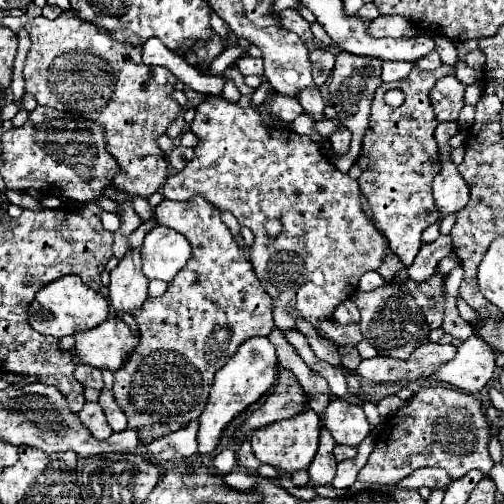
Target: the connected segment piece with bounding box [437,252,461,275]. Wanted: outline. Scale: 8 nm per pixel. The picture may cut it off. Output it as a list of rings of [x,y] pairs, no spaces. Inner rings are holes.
[[[451,253],[448,257],[445,257],[437,266],[438,271],[443,275],[447,275],[451,270],[460,266],[460,260],[456,257],[455,253]]]

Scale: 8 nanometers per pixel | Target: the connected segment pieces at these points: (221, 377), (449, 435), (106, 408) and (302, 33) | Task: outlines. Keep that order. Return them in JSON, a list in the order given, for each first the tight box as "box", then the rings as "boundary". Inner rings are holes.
[{"box":[198,337,276,453],"boundary":[[[252,337],[240,345],[236,355],[214,375],[206,409],[198,419],[198,453],[214,453],[222,437],[222,431],[228,427],[228,423],[270,391],[270,387],[276,383],[276,363],[276,349],[266,337]]]},{"box":[358,385,494,485],"boundary":[[[442,385],[426,387],[386,421],[366,467],[358,473],[358,481],[394,485],[394,481],[422,467],[442,467],[454,479],[464,477],[470,469],[488,473],[494,465],[488,453],[488,437],[490,425],[474,395]]]},{"box":[98,389,126,433],"boundary":[[[102,389],[98,403],[100,403],[100,407],[102,407],[104,415],[106,415],[106,421],[108,421],[108,425],[112,427],[112,431],[114,431],[114,433],[124,431],[124,429],[126,429],[126,415],[124,415],[122,409],[116,405],[116,401],[114,401],[114,397],[112,397],[112,391]]]},{"box":[280,9,314,43],"boundary":[[[284,9],[280,13],[280,23],[288,31],[294,31],[300,39],[304,39],[304,43],[310,43],[314,39],[314,35],[310,31],[310,23],[296,9]]]}]

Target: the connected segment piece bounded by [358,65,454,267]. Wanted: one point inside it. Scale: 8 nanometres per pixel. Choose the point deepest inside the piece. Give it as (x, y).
(398, 155)

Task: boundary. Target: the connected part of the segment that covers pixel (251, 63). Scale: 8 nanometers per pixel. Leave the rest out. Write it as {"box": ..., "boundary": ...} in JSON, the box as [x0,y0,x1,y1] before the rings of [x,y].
{"box":[236,53,264,75],"boundary":[[[250,53],[242,55],[242,57],[236,61],[236,65],[238,65],[238,69],[240,69],[242,75],[262,75],[262,73],[264,73],[264,69],[262,69],[262,59],[252,57]]]}

